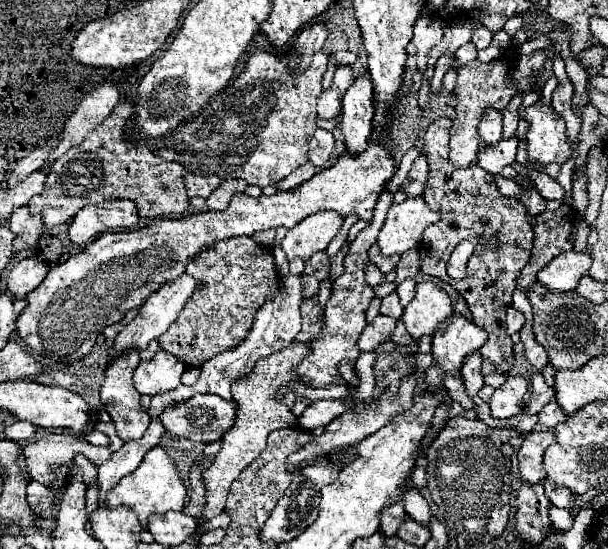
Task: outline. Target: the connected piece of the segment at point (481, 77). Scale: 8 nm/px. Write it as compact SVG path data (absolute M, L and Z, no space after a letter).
M511 46L509 48L509 56L503 52L499 58L491 60L491 62L479 62L479 60L473 60L465 66L457 66L457 58L451 60L451 68L457 72L457 86L455 86L455 94L459 98L459 104L455 108L457 112L457 118L453 120L453 126L451 126L451 144L449 144L449 160L453 160L453 164L457 166L469 166L475 162L477 154L479 154L479 136L477 136L477 126L479 126L479 120L483 116L483 112L487 108L495 108L495 110L503 110L509 100L519 92L517 84L511 84L511 70L515 66L515 60L517 60L517 48Z

